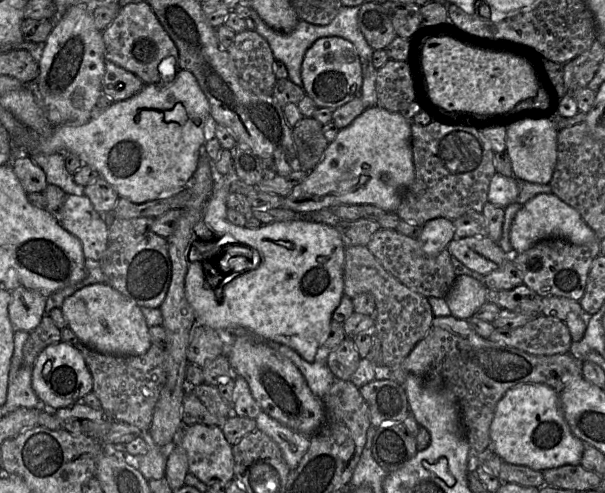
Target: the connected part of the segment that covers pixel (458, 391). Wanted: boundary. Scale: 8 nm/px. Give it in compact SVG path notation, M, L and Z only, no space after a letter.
M453 315L434 316L426 336L400 366L381 366L375 373L375 378L391 379L403 385L407 375L412 373L433 387L448 389L458 403L464 434L469 444L468 471L474 472L478 466L477 455L490 445L490 426L495 409L506 391L519 384L542 383L560 392L563 389L563 375L582 374L583 361L570 352L549 356L532 355L479 336L465 319Z

